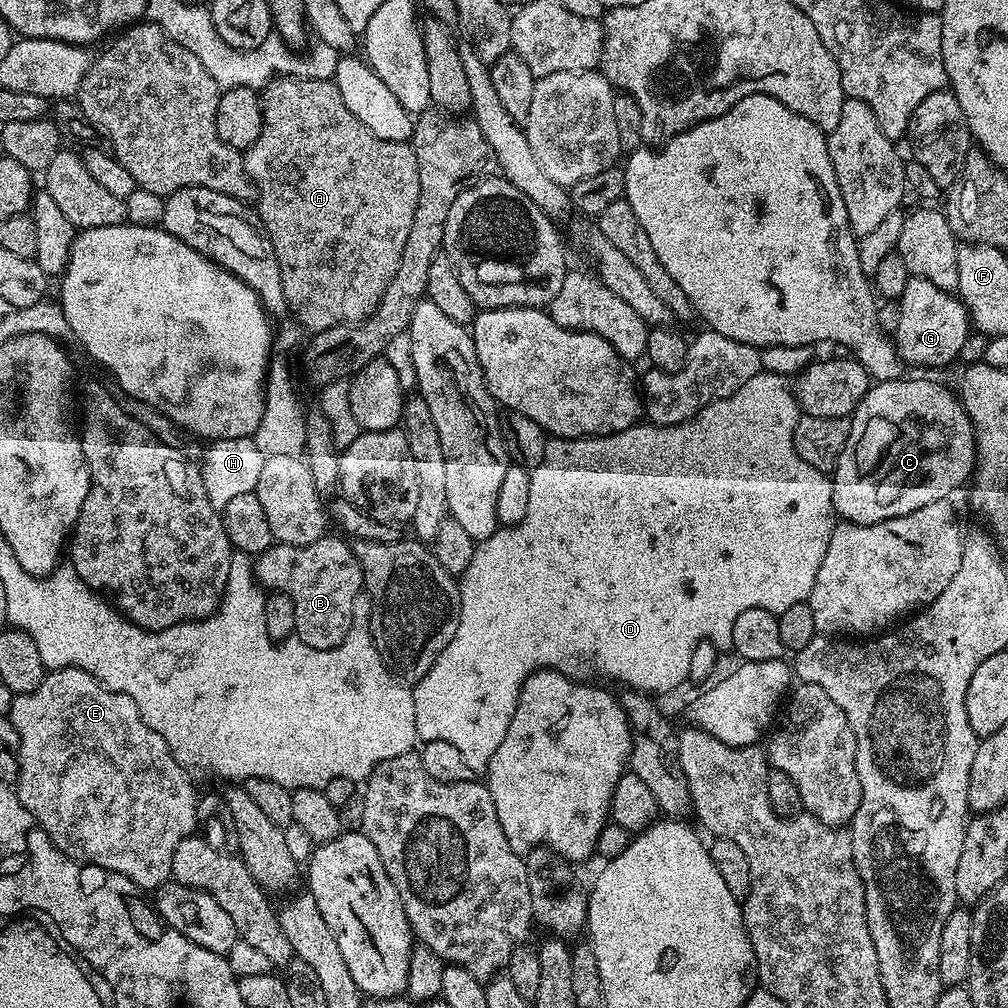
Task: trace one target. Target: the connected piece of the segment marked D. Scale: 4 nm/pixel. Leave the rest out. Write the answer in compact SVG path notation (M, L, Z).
M762 370L734 394L713 399L698 415L681 424L661 426L638 422L633 428L609 436L549 439L544 445L542 462L531 469L526 518L511 526L497 527L493 536L479 541L470 558L470 566L466 566L464 575L459 577L458 630L446 650L438 654L434 666L430 666L412 688L417 737L421 741L451 742L462 753L462 759L470 765L472 773L487 773L494 750L502 746L502 738L506 738L506 730L510 730L510 718L514 718L520 691L531 672L551 670L575 677L579 668L588 667L625 684L623 687L633 692L672 692L688 680L690 654L694 654L703 640L709 640L718 650L731 649L738 614L755 608L779 614L790 610L790 606L805 603L814 590L814 578L818 578L822 558L826 558L826 546L830 546L830 534L837 515L829 473L814 470L814 466L802 462L798 450L794 450L794 426L798 426L801 415L800 404L789 381L787 384L778 373Z

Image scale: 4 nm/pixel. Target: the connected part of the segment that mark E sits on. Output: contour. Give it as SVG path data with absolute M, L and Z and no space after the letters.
M58 668L45 675L38 690L30 690L30 694L21 696L13 695L12 709L7 715L14 722L14 730L18 730L20 743L20 773L16 775L14 791L22 806L26 806L26 810L30 810L30 814L40 823L40 829L52 839L52 845L77 862L93 864L96 868L104 868L107 872L117 872L130 878L130 882L134 882L140 890L145 890L144 888L155 890L169 883L174 850L178 850L178 842L193 835L198 828L196 823L198 791L196 792L191 778L188 777L191 775L176 761L174 754L170 754L170 746L162 738L162 734L146 726L134 698L130 698L130 694L110 690L81 668Z

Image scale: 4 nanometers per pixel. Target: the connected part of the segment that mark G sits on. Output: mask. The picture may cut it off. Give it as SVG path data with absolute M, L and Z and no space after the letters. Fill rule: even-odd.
M909 275L906 290L902 290L898 303L900 313L898 314L898 330L894 333L894 343L905 365L917 364L920 368L944 368L948 363L953 363L970 333L968 307L959 296L934 286L934 282L926 278Z

